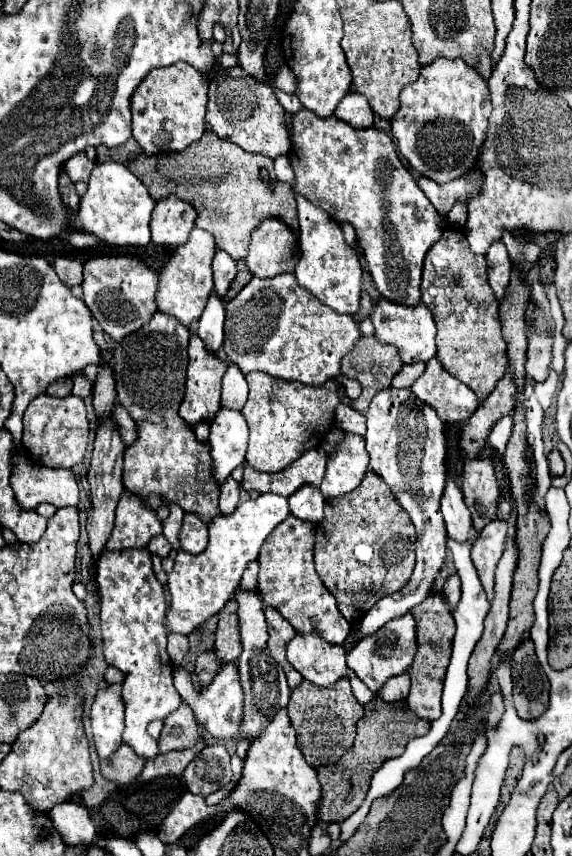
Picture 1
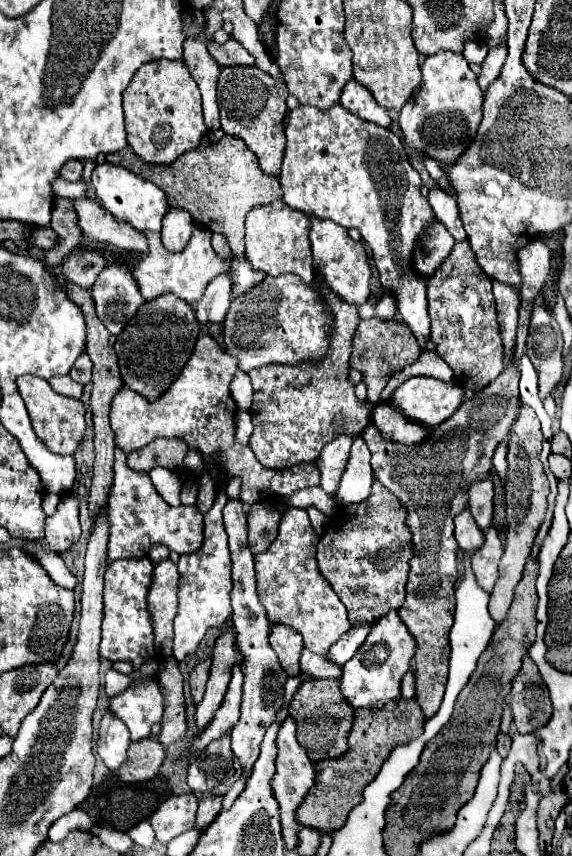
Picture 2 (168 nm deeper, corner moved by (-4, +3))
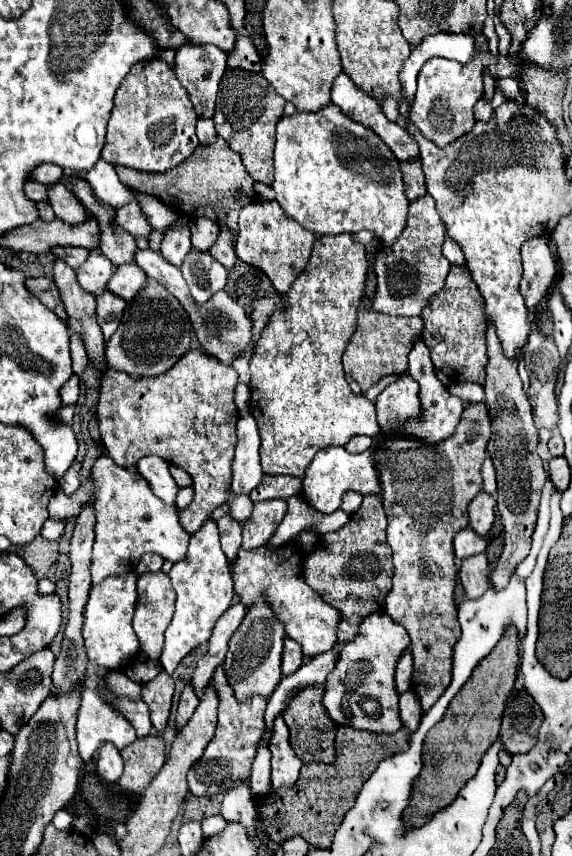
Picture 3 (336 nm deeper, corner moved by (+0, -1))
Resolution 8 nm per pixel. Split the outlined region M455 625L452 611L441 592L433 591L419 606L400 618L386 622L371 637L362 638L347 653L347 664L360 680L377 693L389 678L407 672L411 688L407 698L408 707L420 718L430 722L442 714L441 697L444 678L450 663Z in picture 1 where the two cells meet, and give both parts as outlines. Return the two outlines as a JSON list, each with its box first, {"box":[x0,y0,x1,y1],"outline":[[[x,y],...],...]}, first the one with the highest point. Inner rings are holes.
[{"box":[407,591,455,722],"outline":[[[433,591],[419,606],[411,610],[416,619],[417,651],[407,673],[411,678],[411,688],[407,698],[408,707],[420,718],[430,722],[442,714],[441,697],[444,678],[450,663],[455,625],[452,611],[447,606],[441,592]]]},{"box":[347,611,417,693],"outline":[[[408,611],[400,618],[393,618],[386,622],[371,637],[362,638],[353,646],[351,652],[347,653],[347,664],[360,680],[370,688],[372,692],[377,693],[389,678],[407,672],[417,651],[416,641],[416,619],[411,611]]]}]

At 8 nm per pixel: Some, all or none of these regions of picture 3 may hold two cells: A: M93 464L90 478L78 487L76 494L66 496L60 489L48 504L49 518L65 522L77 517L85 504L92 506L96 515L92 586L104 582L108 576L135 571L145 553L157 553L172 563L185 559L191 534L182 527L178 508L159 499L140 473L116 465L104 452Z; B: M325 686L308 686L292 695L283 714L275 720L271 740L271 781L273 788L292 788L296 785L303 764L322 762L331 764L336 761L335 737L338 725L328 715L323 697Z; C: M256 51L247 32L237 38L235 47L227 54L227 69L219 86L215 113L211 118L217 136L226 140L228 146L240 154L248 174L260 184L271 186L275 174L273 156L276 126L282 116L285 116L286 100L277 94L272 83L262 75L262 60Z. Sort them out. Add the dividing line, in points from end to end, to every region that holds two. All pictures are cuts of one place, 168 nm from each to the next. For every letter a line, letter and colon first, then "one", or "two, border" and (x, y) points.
A: one
B: two, border (282, 714), (281, 716), (289, 732), (289, 745), (303, 763)
C: two, border (227, 68), (243, 68), (260, 72)

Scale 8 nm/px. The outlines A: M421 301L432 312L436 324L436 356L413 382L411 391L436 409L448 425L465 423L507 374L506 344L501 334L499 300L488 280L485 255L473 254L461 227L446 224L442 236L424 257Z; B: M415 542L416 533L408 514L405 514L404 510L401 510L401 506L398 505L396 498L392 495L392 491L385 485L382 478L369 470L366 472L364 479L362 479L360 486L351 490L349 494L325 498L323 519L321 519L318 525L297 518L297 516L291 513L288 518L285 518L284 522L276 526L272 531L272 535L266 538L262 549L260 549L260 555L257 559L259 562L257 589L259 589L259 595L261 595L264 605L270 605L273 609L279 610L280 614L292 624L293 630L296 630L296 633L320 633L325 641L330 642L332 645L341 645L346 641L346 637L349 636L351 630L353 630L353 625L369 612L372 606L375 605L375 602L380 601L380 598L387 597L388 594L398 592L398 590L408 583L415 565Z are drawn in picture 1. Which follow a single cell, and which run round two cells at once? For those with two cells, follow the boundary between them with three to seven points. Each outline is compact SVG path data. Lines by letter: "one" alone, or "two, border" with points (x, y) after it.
A: two, border (435, 356), (450, 373), (473, 392), (479, 401)
B: two, border (316, 525), (312, 548), (314, 569), (323, 585), (333, 595), (337, 609), (353, 624)

